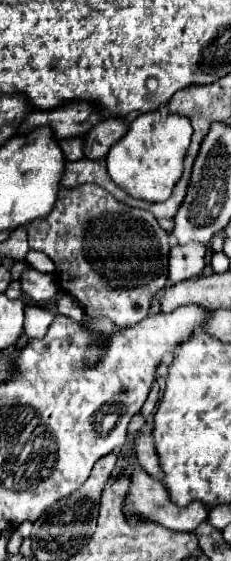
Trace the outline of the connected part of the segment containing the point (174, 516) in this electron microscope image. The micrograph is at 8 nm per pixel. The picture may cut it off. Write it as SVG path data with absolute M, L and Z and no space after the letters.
M136 468L132 472L132 488L128 492L128 498L126 498L126 506L124 506L124 512L132 518L132 520L138 520L138 518L146 518L146 520L152 520L152 522L158 522L170 530L176 530L176 532L194 532L194 528L204 522L208 518L208 510L204 504L200 502L192 502L190 506L186 508L176 508L176 504L172 504L172 500L168 500L168 492L164 488L164 484L152 476L148 476L142 468Z

